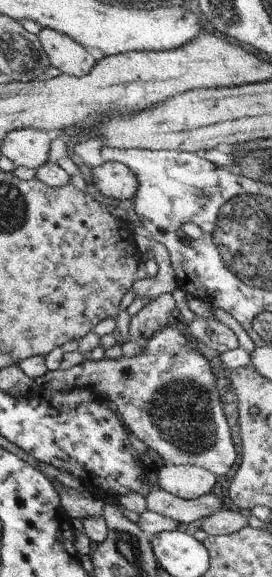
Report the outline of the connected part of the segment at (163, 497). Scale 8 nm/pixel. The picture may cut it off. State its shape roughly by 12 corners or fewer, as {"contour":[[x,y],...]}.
{"contour":[[151,488],[146,509],[186,525],[219,510],[212,492],[192,500]]}

